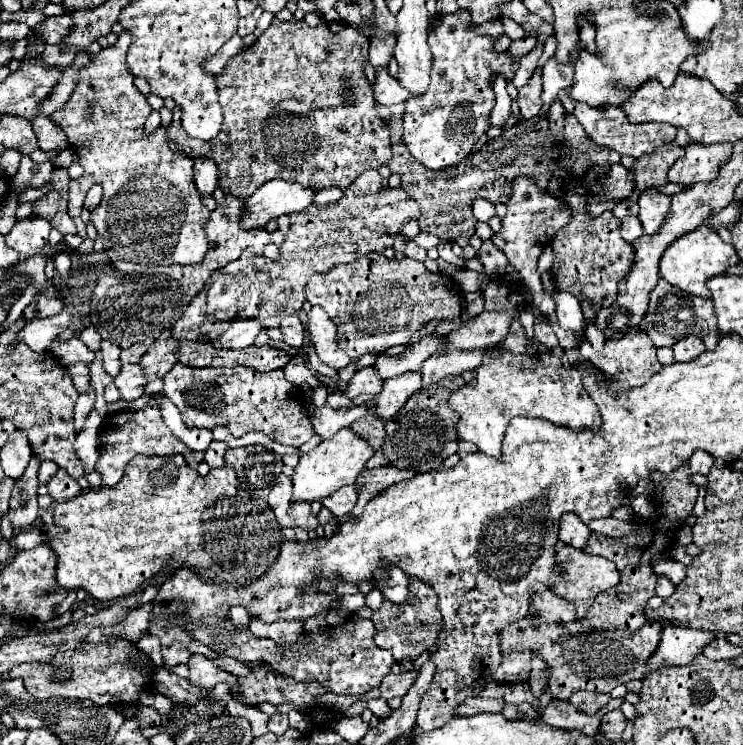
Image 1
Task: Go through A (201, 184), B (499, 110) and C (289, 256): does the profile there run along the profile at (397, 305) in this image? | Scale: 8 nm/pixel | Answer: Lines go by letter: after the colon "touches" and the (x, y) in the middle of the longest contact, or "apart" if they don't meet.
A: apart
B: apart
C: touches (334, 266)

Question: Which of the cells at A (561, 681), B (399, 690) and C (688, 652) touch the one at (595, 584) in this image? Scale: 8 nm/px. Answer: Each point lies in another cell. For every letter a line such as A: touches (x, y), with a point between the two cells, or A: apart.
A: touches (569, 602)
B: apart
C: apart

